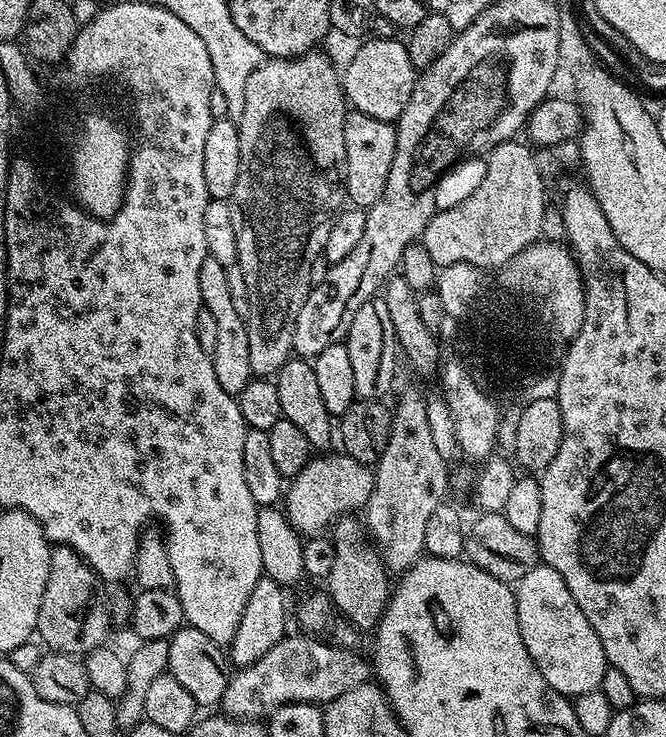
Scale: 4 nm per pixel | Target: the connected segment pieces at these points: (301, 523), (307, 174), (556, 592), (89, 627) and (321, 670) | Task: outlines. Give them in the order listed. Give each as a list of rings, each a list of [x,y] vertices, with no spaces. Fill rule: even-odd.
[[[343,454],[330,455],[313,455],[308,465],[297,476],[291,477],[282,500],[282,509],[289,522],[305,537],[323,533],[349,510],[363,509],[376,489],[376,474],[369,465]]]
[[[320,50],[289,56],[287,60],[265,59],[246,81],[246,107],[238,121],[238,182],[230,201],[234,238],[238,242],[236,263],[246,278],[248,337],[253,377],[272,378],[293,355],[294,326],[298,310],[314,285],[310,266],[322,255],[334,218],[346,207],[346,101],[341,73]]]
[[[541,562],[530,574],[515,581],[514,591],[518,606],[518,630],[522,630],[522,642],[534,658],[534,666],[546,678],[546,682],[558,694],[575,698],[595,692],[602,682],[602,674],[609,668],[608,659],[604,656],[602,642],[594,634],[594,626],[582,614],[570,586],[562,582],[562,574]]]
[[[57,544],[50,554],[50,574],[46,574],[46,590],[42,590],[42,602],[38,606],[38,622],[35,635],[54,652],[67,652],[69,656],[83,658],[95,648],[105,647],[108,627],[112,620],[108,617],[108,604],[104,601],[104,588],[96,571],[91,568],[74,549],[65,544]]]
[[[308,634],[285,635],[277,646],[246,668],[235,671],[228,679],[220,706],[233,718],[260,720],[272,711],[292,703],[327,704],[355,686],[369,683],[373,677],[371,661],[344,648],[320,641]]]

